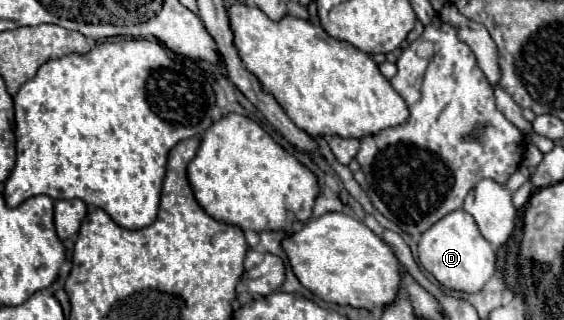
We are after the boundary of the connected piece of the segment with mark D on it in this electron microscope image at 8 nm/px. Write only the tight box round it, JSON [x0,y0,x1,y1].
[419,210,495,292]

